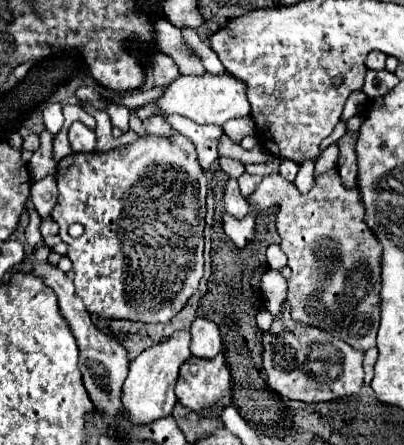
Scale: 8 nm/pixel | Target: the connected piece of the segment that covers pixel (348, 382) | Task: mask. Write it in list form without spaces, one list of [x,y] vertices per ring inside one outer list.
[[[290,310],[282,318],[276,318],[272,330],[264,334],[264,372],[268,386],[284,400],[302,402],[328,402],[344,396],[358,394],[364,384],[362,358],[364,354],[350,348],[346,342],[312,326],[296,324],[290,318]]]

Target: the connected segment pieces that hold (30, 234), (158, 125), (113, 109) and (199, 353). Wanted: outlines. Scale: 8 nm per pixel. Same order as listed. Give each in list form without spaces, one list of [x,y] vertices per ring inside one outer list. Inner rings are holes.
[[[34,207],[27,208],[30,222],[25,230],[25,241],[27,244],[35,247],[40,241],[42,236],[39,231],[40,216]]]
[[[156,116],[156,118],[150,118],[150,120],[148,120],[148,134],[172,138],[172,136],[176,134],[176,130],[174,130],[162,116]]]
[[[108,104],[108,114],[110,114],[110,120],[112,120],[112,126],[120,128],[122,132],[128,132],[128,118],[130,118],[130,112],[128,112],[126,106]]]
[[[196,318],[190,328],[192,344],[190,352],[196,358],[214,358],[218,352],[222,352],[222,338],[220,330],[212,320]]]

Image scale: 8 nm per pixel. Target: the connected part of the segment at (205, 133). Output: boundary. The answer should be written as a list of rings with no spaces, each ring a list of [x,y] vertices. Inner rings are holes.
[[[166,116],[166,120],[184,136],[188,136],[194,146],[196,146],[196,152],[198,154],[198,164],[202,170],[206,170],[216,158],[218,158],[218,150],[216,150],[216,144],[218,144],[218,138],[224,134],[220,126],[200,126],[184,116]]]

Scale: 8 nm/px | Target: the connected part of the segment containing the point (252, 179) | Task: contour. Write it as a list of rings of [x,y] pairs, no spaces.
[[[242,174],[240,178],[238,178],[238,184],[240,184],[240,194],[244,196],[244,198],[248,198],[256,188],[258,188],[258,184],[260,184],[260,176],[254,176],[254,174]]]

